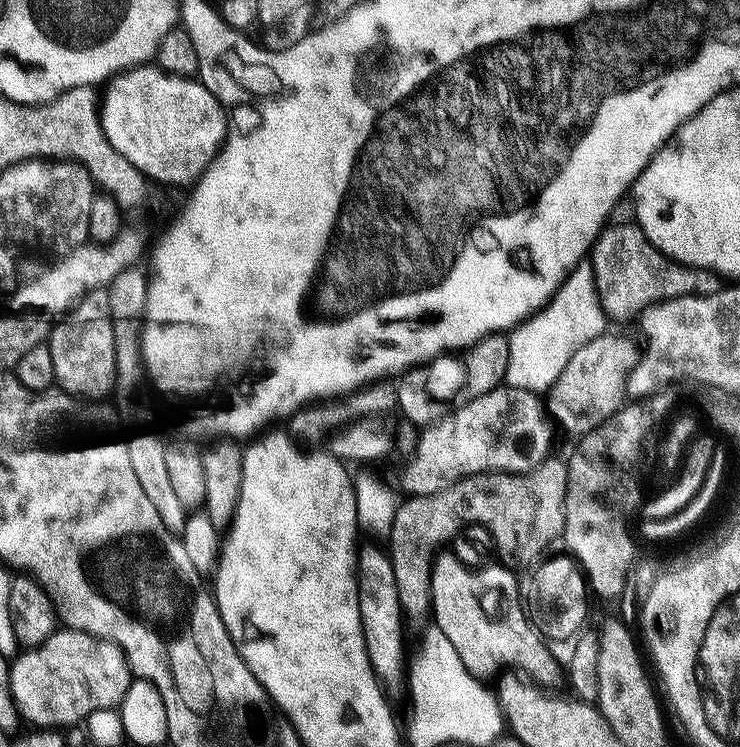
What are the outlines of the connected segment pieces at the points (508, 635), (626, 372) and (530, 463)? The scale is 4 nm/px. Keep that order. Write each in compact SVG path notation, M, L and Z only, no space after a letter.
M444 550L437 555L432 566L432 582L430 585L430 601L432 612L436 615L435 627L450 638L454 650L458 650L458 658L462 658L462 666L477 680L487 681L487 676L495 674L499 668L517 668L525 672L529 681L540 686L549 686L562 680L562 664L557 660L553 649L546 643L529 620L525 605L520 597L520 586L515 571L503 566L485 566L479 570L469 570L450 550Z
M611 334L595 336L572 355L570 362L566 362L562 374L550 389L550 396L564 407L568 416L589 416L592 422L606 420L621 407L625 399L624 388L626 392L626 385L641 360L642 352L636 349L630 337Z
M501 386L466 402L466 406L438 423L427 425L419 433L416 451L410 458L412 462L404 468L405 493L413 496L434 494L455 480L479 472L531 472L549 455L548 447L552 444L552 424L540 400L543 399L530 390Z

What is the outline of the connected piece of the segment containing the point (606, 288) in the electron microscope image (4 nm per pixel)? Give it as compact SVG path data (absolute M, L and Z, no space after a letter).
M637 223L605 227L592 245L590 263L600 306L609 321L635 321L655 304L676 300L679 296L709 296L722 287L721 277L715 272L690 268L659 252Z

